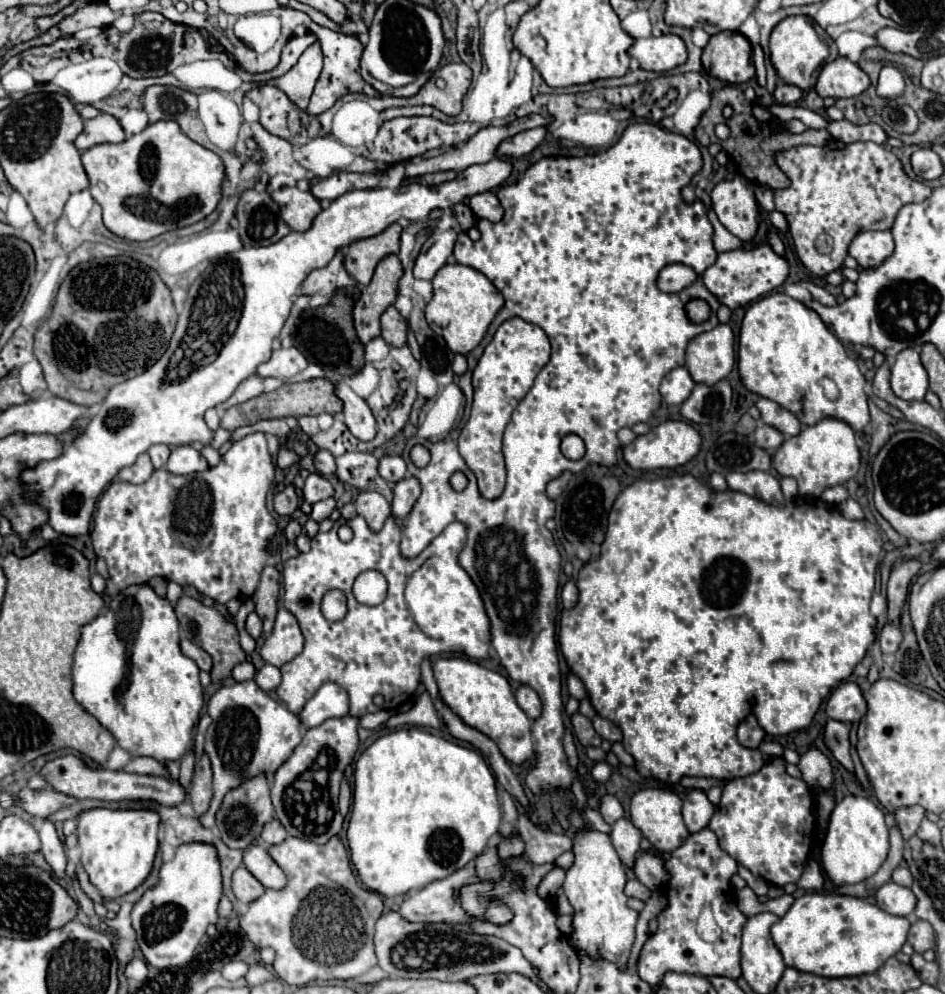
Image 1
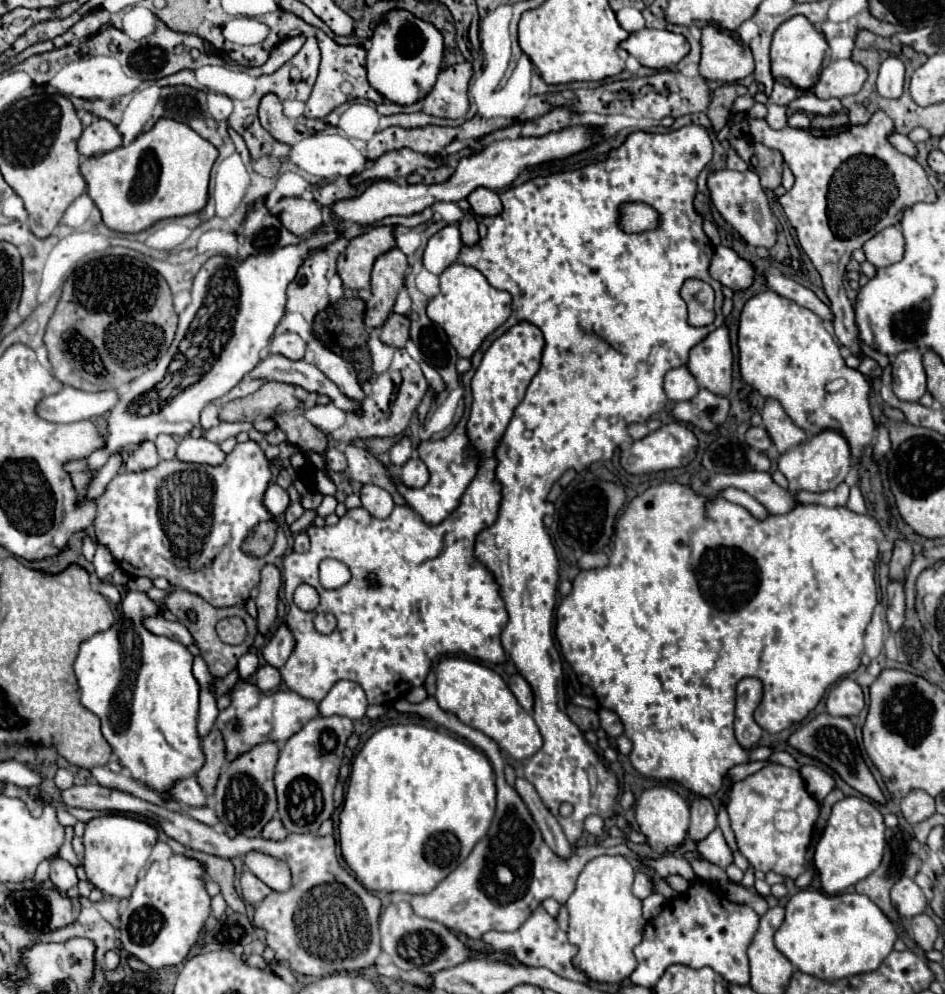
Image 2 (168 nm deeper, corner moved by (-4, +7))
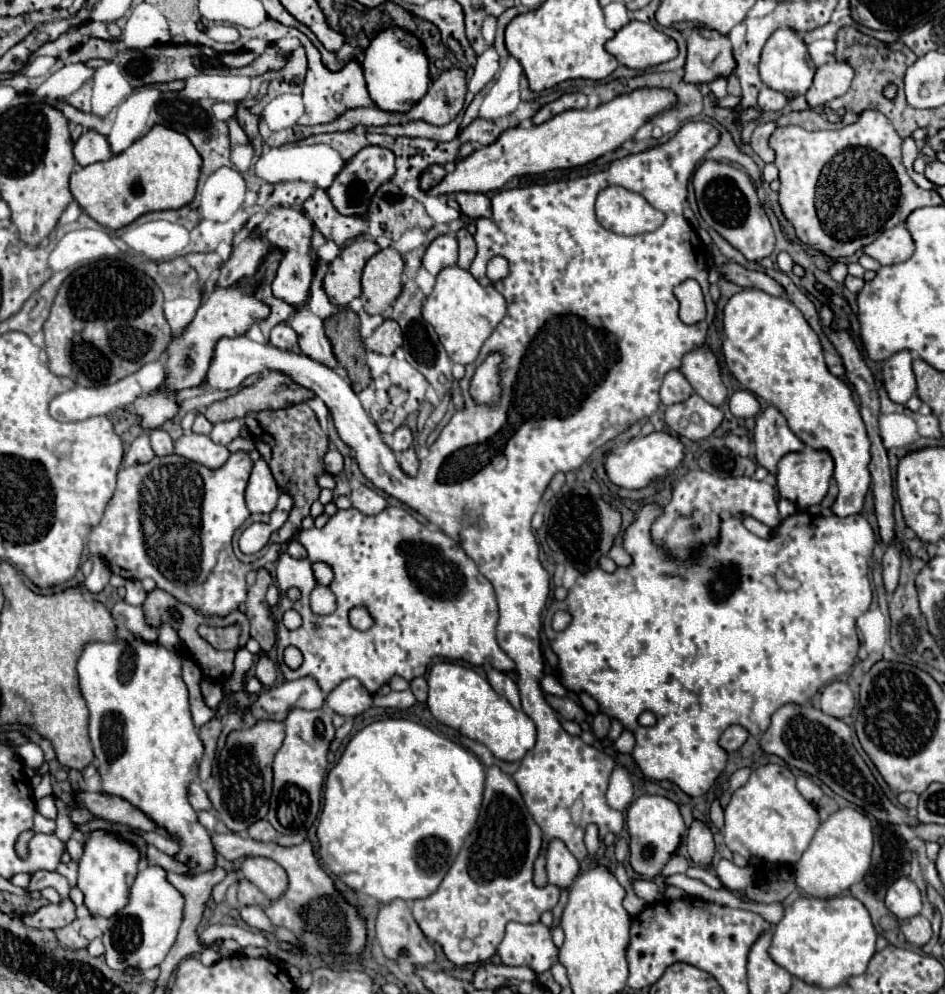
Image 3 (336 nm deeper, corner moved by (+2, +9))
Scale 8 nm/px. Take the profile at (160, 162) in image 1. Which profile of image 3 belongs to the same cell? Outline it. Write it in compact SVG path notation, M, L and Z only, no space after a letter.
M156 124L130 148L110 160L94 162L70 176L70 192L98 224L118 230L154 210L178 210L194 200L202 156L188 136Z

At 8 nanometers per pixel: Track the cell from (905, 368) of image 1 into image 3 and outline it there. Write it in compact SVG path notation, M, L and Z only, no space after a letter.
M908 350L896 352L884 362L884 388L892 402L898 404L906 404L916 394L916 378Z

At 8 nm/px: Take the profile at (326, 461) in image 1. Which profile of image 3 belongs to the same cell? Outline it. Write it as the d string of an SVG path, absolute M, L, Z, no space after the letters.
M330 448L324 456L324 468L328 474L338 474L342 472L344 468L344 460L342 460L342 454L336 450L336 448Z

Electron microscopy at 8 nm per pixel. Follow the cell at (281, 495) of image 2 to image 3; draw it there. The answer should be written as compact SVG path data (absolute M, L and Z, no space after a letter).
M260 458L254 464L248 488L246 488L246 506L250 512L264 512L270 514L276 508L280 490L276 486L276 480L272 478L272 472L268 464Z

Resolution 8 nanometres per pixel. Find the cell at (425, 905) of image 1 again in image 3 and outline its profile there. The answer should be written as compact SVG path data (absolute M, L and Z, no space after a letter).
M486 770L486 790L484 790L484 802L480 810L480 818L466 838L458 858L446 872L442 884L434 894L422 900L412 902L412 914L422 928L422 932L428 936L430 942L438 942L444 948L444 954L448 960L454 964L482 964L488 960L498 944L502 942L504 928L510 920L522 922L522 924L532 924L540 920L540 914L546 910L552 910L558 904L558 898L562 894L560 886L546 884L546 886L536 886L532 882L534 874L534 862L536 854L542 850L542 830L536 826L532 814L528 814L528 808L524 806L522 794L516 784L510 782L502 770Z

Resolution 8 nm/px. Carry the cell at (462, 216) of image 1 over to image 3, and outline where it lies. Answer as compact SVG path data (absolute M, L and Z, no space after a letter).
M460 228L456 232L456 238L458 238L458 244L460 244L460 258L458 258L458 266L460 268L468 268L476 256L476 242L474 242L474 236L464 228Z

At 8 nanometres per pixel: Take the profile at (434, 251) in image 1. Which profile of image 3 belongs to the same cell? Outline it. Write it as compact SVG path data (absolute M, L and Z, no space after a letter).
M442 234L430 242L430 246L424 252L422 266L430 274L438 274L446 266L454 266L458 260L458 242L450 234Z

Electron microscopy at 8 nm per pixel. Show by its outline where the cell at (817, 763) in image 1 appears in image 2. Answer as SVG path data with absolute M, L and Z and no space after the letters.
M802 766L800 774L806 782L806 790L818 800L822 802L834 788L834 780L830 774L826 774L824 770L816 768L816 766Z

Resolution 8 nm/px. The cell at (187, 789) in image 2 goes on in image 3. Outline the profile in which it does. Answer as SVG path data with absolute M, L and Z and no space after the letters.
M196 780L190 784L190 798L188 800L194 810L212 810L212 804L210 804L204 788Z

